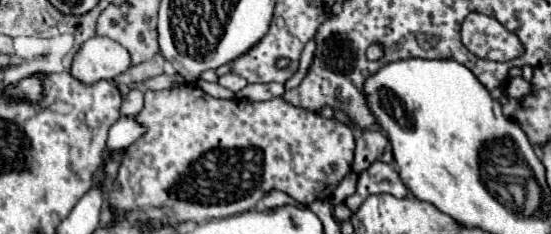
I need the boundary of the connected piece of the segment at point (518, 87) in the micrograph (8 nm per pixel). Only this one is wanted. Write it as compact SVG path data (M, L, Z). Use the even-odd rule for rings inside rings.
M519 76L519 78L511 78L501 90L503 90L503 94L505 94L507 98L519 100L519 98L523 98L523 96L527 96L527 94L531 92L531 86L529 86L529 82L525 82L525 80Z

